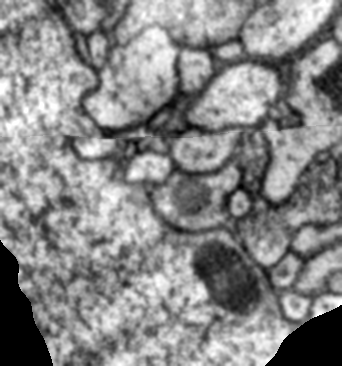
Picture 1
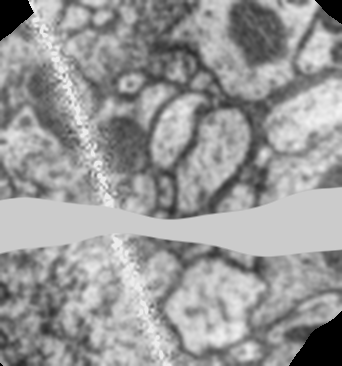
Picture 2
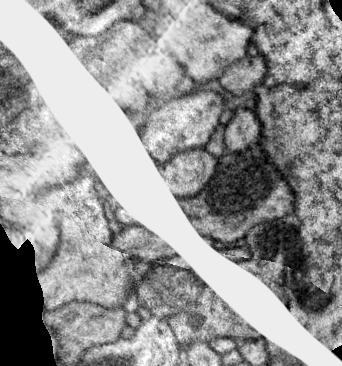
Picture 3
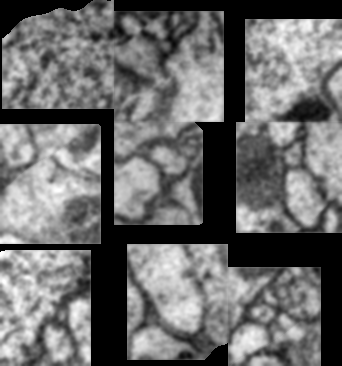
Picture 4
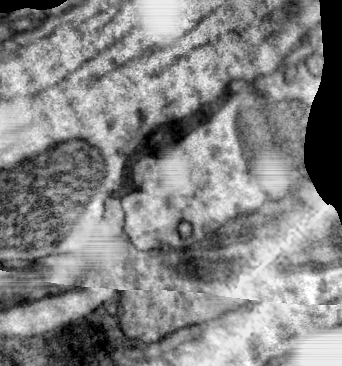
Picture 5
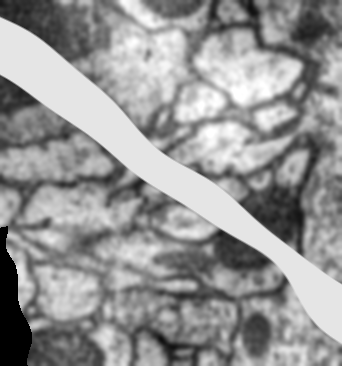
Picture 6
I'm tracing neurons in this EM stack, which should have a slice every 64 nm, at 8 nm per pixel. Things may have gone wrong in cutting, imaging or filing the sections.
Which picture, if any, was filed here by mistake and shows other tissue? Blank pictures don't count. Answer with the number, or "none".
5

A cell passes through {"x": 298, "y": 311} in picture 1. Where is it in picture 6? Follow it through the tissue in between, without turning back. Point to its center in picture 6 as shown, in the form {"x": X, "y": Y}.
{"x": 207, "y": 358}

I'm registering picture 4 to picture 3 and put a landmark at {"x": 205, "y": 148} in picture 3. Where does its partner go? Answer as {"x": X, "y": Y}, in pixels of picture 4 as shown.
{"x": 303, "y": 166}

